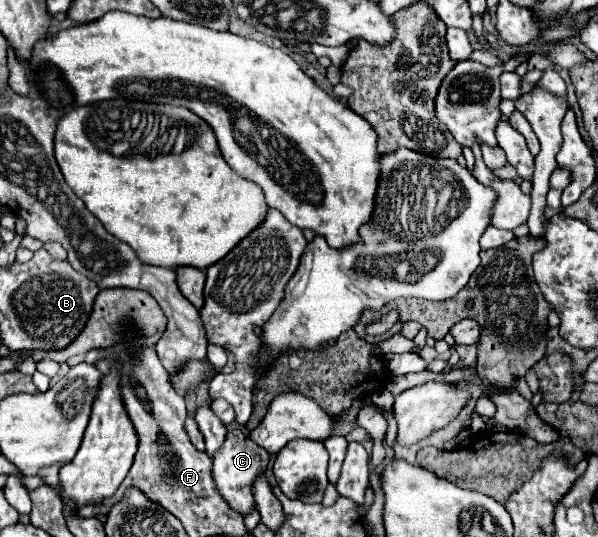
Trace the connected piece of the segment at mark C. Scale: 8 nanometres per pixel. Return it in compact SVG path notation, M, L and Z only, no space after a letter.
M243 430L227 432L225 444L217 450L217 456L213 456L213 480L217 492L231 506L231 510L239 512L241 516L247 516L253 510L257 510L257 502L253 498L253 484L265 472L267 464L269 464L269 452L257 446Z

